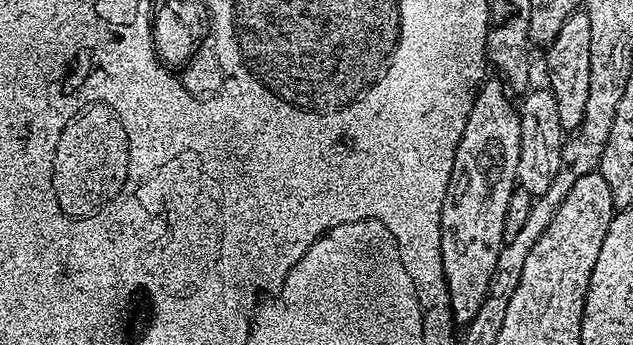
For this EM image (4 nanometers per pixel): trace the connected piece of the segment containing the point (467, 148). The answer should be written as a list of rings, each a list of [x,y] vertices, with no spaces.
[[[488,78],[479,85],[466,118],[466,130],[462,130],[462,138],[454,154],[454,166],[450,170],[450,182],[446,186],[446,198],[440,211],[442,270],[446,278],[452,319],[460,326],[468,324],[470,318],[478,314],[486,298],[486,290],[490,290],[490,274],[494,274],[498,254],[506,243],[506,206],[510,206],[510,194],[518,187],[516,175],[520,157],[520,114],[517,105],[511,104],[507,98],[505,85],[499,79]]]

